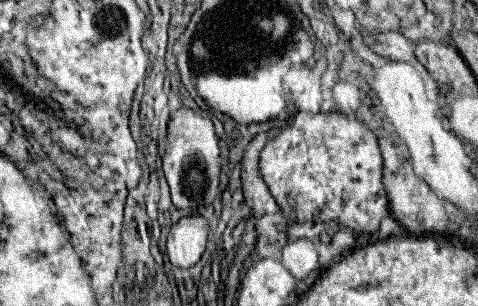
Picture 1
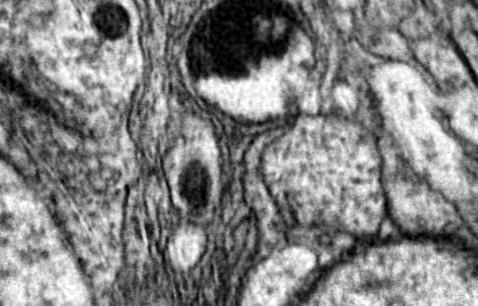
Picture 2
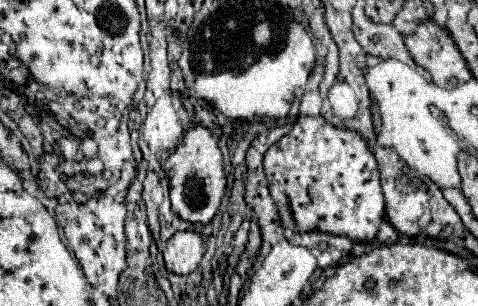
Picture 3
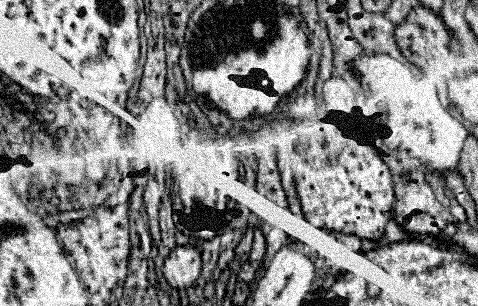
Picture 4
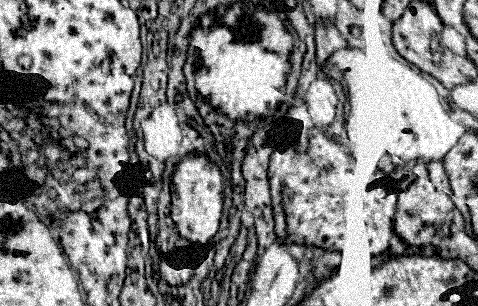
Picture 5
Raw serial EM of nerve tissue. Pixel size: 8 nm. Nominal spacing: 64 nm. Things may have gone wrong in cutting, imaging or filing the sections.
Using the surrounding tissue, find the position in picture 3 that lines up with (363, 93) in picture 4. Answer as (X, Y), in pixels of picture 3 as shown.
(366, 95)

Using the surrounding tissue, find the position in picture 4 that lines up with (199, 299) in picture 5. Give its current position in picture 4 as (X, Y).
(202, 303)

